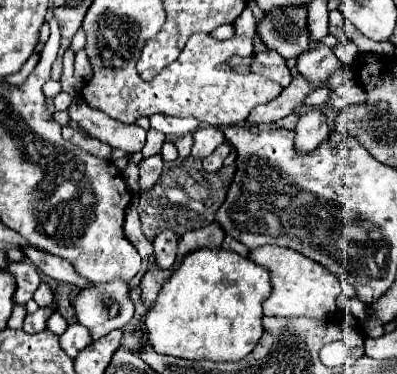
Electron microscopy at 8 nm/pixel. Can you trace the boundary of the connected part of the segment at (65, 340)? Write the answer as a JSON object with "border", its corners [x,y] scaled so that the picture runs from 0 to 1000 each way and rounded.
{"border":[[[186,864],[186,869],[171,869],[171,880],[151,896],[151,922],[156,933],[166,939],[171,955],[191,955],[212,928],[222,928],[232,917],[227,906],[227,890],[212,869],[202,864]]]}

